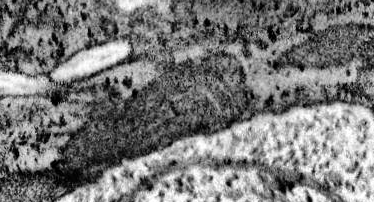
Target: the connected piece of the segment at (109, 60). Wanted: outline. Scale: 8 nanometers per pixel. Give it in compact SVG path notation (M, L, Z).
M129 36L107 40L103 44L95 44L75 52L67 62L59 64L49 76L55 82L77 82L125 62L131 54L133 48Z

